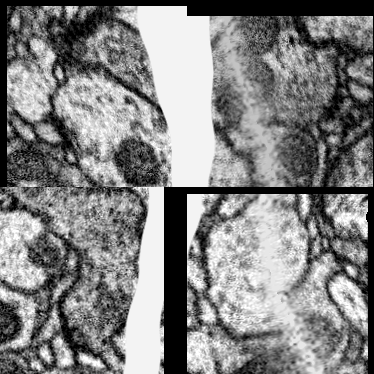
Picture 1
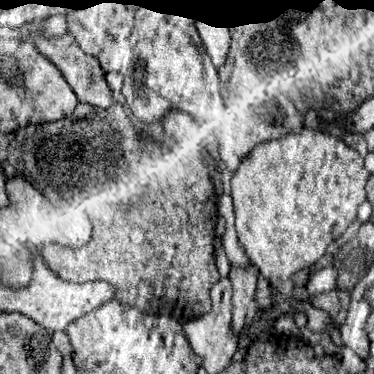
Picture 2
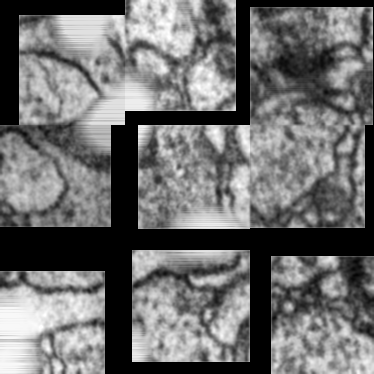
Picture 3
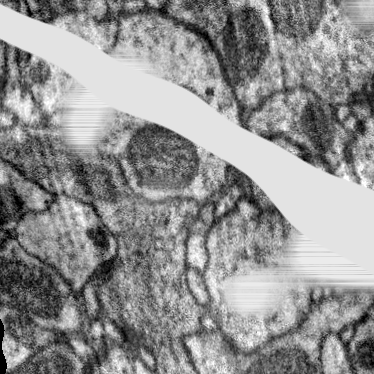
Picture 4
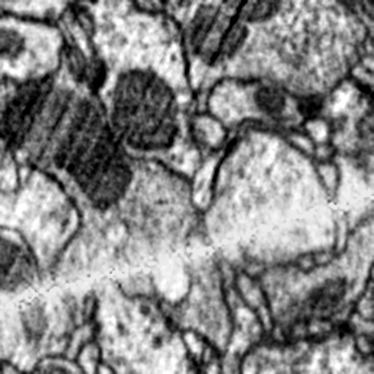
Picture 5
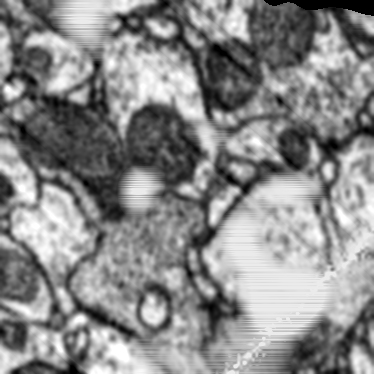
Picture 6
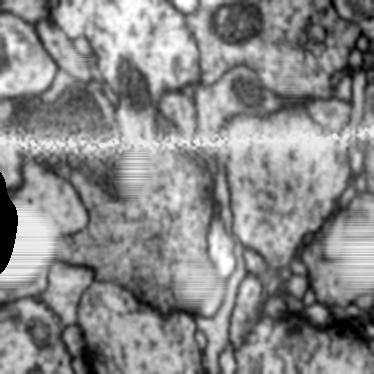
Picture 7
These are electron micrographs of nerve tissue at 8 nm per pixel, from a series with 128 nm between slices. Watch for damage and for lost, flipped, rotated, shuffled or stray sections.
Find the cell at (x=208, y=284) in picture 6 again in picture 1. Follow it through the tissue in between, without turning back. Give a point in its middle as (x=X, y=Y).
(x=194, y=273)

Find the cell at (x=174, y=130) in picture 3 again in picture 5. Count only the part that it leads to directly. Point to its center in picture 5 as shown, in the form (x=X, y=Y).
(x=130, y=210)

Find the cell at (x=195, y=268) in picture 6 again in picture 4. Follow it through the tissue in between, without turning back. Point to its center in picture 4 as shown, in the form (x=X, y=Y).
(x=198, y=253)

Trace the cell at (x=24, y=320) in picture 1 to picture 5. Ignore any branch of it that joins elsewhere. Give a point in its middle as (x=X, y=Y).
(x=0, y=265)

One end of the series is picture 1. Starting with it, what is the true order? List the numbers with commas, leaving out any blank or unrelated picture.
1, 4, 6, 5, 7, 2, 3

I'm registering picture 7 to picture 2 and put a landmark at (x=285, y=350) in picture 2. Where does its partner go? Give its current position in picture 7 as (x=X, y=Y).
(x=286, y=318)

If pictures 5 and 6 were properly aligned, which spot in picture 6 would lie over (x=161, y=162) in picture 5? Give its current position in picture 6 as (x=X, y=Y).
(x=173, y=187)

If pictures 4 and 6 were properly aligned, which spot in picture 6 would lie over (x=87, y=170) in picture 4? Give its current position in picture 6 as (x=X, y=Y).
(x=89, y=157)

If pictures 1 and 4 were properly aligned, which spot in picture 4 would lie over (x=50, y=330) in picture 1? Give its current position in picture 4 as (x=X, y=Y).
(x=105, y=319)

